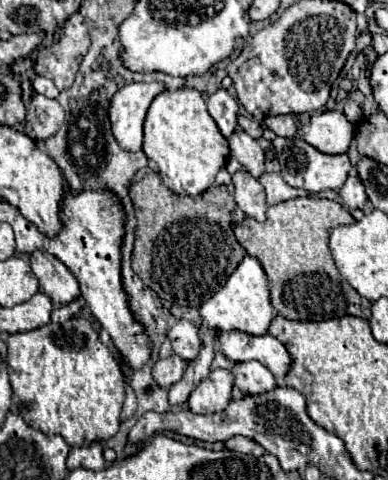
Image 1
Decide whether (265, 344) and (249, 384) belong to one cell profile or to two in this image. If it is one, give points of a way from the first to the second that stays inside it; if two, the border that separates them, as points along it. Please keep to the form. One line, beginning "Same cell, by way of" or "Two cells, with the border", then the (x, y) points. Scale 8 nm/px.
Two cells, with the border (235, 363), (252, 360), (259, 361), (259, 363), (262, 363), (271, 371), (275, 376), (276, 382), (280, 384)

